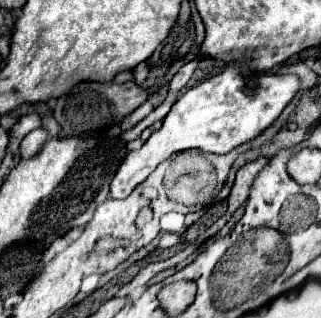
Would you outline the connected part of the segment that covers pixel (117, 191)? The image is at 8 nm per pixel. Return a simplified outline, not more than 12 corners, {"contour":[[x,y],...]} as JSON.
{"contour":[[239,66],[179,96],[127,152],[111,198],[127,198],[189,148],[227,154],[271,126],[297,76]]}

